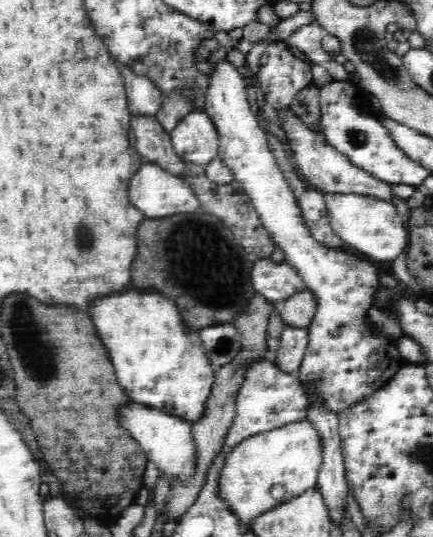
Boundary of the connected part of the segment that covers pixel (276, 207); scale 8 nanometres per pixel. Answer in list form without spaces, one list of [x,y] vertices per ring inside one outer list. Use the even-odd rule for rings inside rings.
[[[223,51],[216,56],[215,63],[216,68],[209,75],[203,110],[213,121],[219,135],[219,159],[229,167],[233,180],[243,187],[263,227],[275,245],[285,253],[287,263],[296,270],[305,288],[317,297],[316,311],[307,328],[309,346],[298,374],[302,384],[311,384],[313,378],[316,378],[321,403],[338,414],[341,410],[351,408],[357,400],[372,396],[395,371],[410,364],[397,352],[395,340],[373,334],[371,327],[365,324],[365,314],[380,286],[377,268],[358,255],[354,258],[342,250],[330,250],[312,238],[304,224],[300,205],[295,201],[275,157],[269,151],[264,130],[259,127],[256,115],[249,109],[245,80],[226,59]]]

